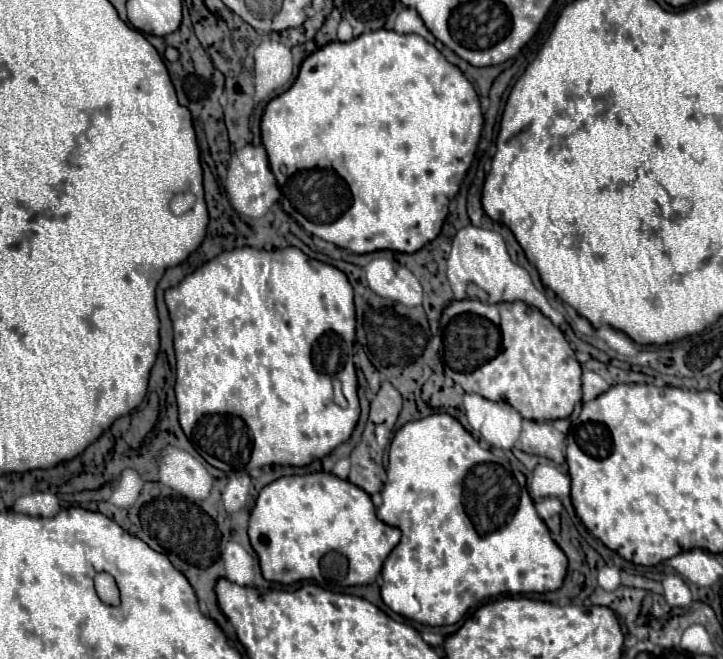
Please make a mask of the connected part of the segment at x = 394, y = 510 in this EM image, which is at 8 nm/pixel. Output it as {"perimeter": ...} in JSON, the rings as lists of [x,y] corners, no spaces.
{"perimeter":[[[436,413],[436,415],[428,415],[424,419],[418,421],[410,421],[406,425],[402,425],[392,443],[390,443],[390,451],[388,451],[388,479],[384,483],[382,489],[382,505],[378,507],[378,517],[392,525],[398,527],[402,533],[400,543],[392,549],[392,553],[388,555],[384,567],[382,567],[382,599],[384,603],[398,615],[404,615],[412,621],[424,623],[424,625],[452,625],[456,621],[460,621],[468,609],[474,609],[478,605],[482,605],[488,597],[496,597],[496,595],[522,595],[522,593],[546,593],[546,591],[554,591],[562,585],[564,575],[566,575],[566,555],[564,551],[554,543],[554,539],[550,537],[548,527],[544,525],[544,521],[538,517],[534,503],[528,495],[526,489],[526,477],[518,471],[514,471],[510,467],[510,463],[502,457],[492,455],[490,451],[482,449],[478,445],[478,441],[460,425],[458,419],[446,415],[446,413]]]}

